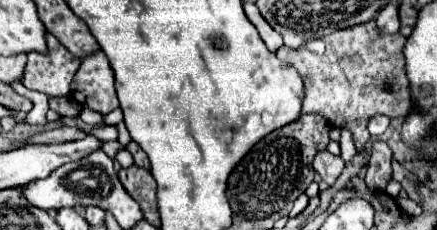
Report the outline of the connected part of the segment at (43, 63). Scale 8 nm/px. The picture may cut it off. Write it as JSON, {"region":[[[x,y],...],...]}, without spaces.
{"region":[[[50,33],[46,35],[46,41],[46,55],[28,53],[28,65],[22,83],[24,87],[46,93],[48,97],[66,97],[70,93],[72,77],[80,67],[80,59],[68,49],[62,49],[62,43],[58,43]]]}

